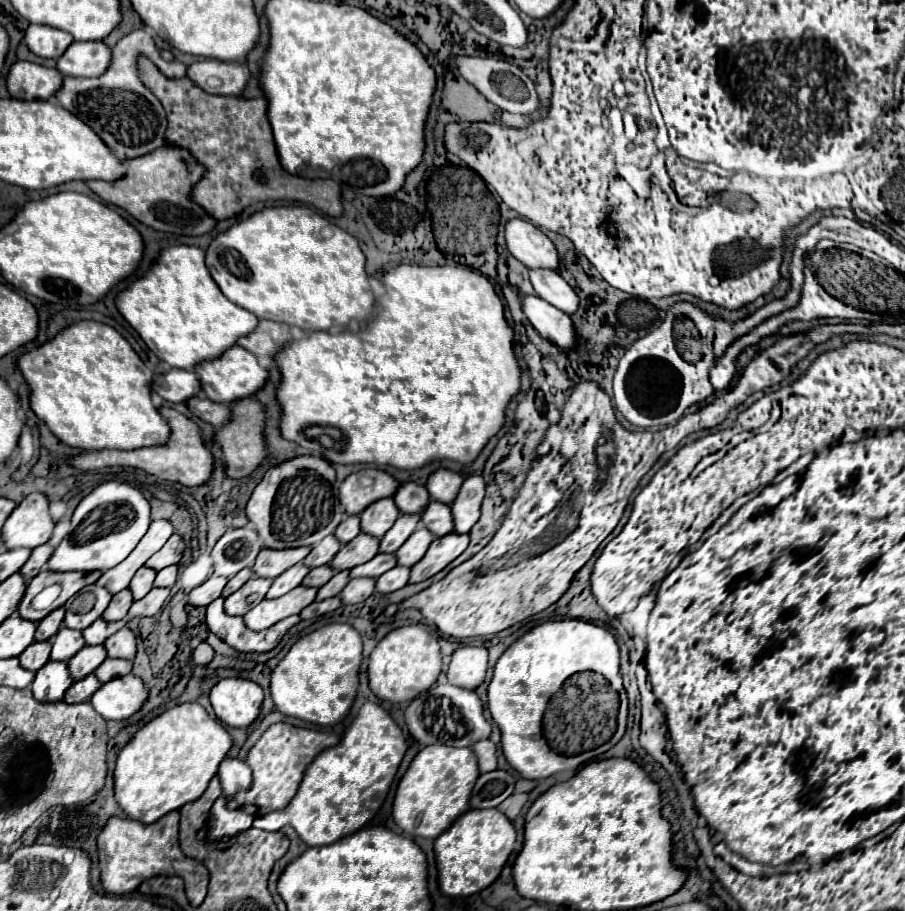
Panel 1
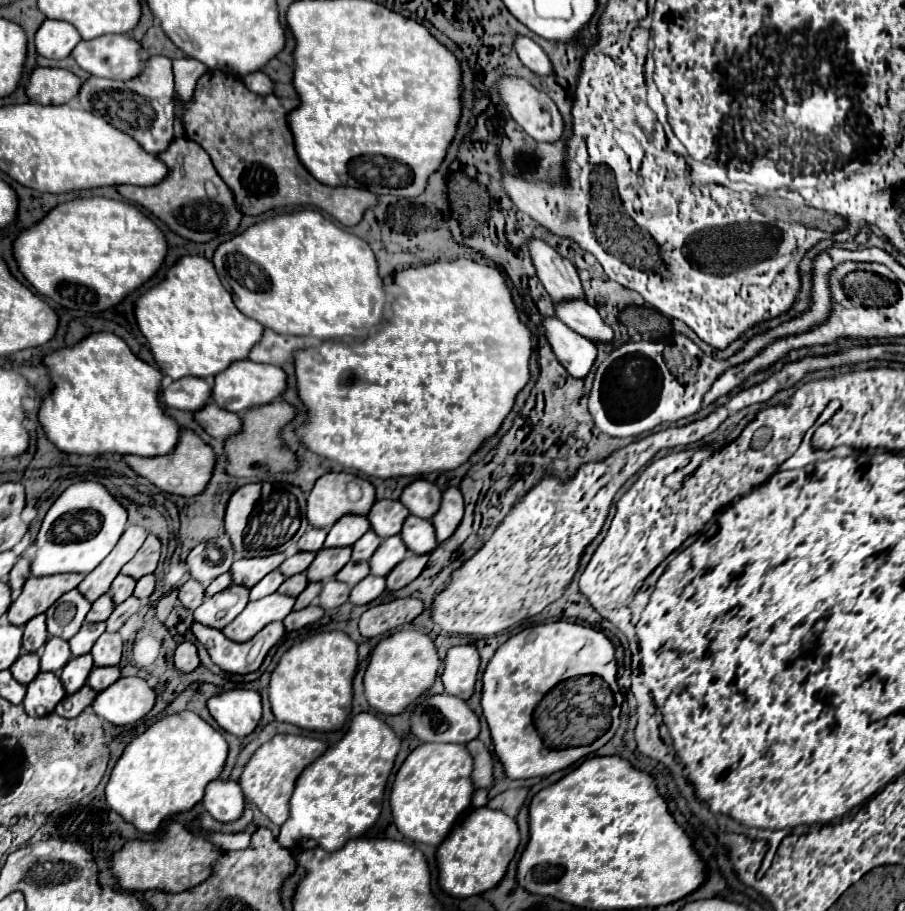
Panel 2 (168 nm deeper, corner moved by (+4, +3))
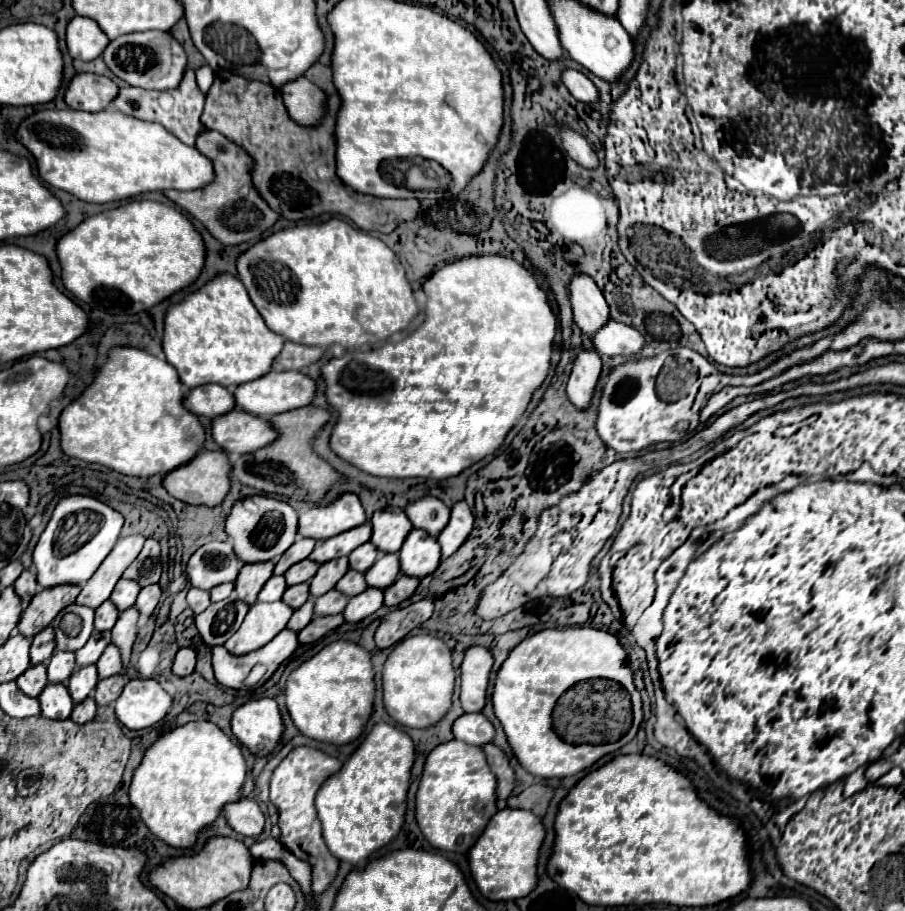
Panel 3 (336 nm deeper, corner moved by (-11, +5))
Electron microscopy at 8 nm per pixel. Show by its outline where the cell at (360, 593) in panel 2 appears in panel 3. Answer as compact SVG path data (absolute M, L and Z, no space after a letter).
M367 587L363 593L351 597L349 605L343 611L345 621L355 623L355 621L361 621L361 619L373 615L377 609L383 607L383 593L385 593L385 589Z

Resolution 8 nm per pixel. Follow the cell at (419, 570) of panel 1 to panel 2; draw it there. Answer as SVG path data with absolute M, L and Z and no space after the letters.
M406 555L406 559L400 561L386 575L386 591L398 591L398 589L406 587L410 581L414 581L426 567L428 557L430 555Z

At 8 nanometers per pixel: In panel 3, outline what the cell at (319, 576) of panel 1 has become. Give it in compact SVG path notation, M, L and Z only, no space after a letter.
M299 583L299 585L287 587L287 591L283 593L283 601L293 609L299 609L307 599L309 599L309 583Z

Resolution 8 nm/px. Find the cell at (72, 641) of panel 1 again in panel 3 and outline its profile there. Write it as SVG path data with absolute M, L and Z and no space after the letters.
M57 651L47 665L47 679L55 683L63 683L71 677L73 671L75 671L75 653Z

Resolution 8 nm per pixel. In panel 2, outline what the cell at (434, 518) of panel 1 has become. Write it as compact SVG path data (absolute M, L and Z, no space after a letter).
M412 515L404 521L400 537L402 537L406 549L414 555L432 553L438 545L432 523L426 519L420 519L420 517L412 517Z

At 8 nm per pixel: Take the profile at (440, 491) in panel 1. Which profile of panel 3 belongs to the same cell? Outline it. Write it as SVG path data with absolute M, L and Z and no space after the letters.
M425 495L407 505L405 513L413 527L427 529L431 535L439 535L441 529L449 523L449 507L435 495Z

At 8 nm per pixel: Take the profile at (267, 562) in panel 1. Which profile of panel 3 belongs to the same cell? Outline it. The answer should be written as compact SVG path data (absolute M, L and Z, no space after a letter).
M263 561L263 563L245 563L243 569L239 571L235 591L241 601L247 601L253 605L257 601L259 591L263 589L265 581L273 577L275 571L275 561Z

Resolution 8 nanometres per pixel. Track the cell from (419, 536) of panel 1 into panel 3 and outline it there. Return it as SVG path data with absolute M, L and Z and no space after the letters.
M383 553L375 561L375 565L365 573L365 577L367 577L369 587L389 587L391 583L395 583L399 573L401 573L399 555L397 553Z

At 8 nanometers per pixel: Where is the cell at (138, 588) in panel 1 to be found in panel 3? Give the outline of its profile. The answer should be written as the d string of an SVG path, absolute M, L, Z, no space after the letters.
M121 579L121 581L115 585L113 593L111 593L111 601L123 611L123 609L135 605L139 591L141 591L139 583L135 583L135 581L131 581L131 579Z

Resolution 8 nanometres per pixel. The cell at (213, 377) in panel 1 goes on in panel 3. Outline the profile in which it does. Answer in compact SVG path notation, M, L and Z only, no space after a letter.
M269 371L263 377L255 381L247 381L233 389L235 403L239 409L251 413L251 415L277 415L289 409L305 407L313 401L315 395L315 381L301 371Z

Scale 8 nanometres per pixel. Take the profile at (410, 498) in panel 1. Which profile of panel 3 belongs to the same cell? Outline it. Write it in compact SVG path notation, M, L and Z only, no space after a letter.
M383 509L373 513L371 517L373 525L373 537L371 543L381 553L393 553L399 551L407 533L413 529L409 517L405 515L405 509Z

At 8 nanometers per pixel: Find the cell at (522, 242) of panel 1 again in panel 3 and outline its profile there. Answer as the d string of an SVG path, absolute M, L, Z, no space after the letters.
M575 273L567 285L569 301L573 307L575 323L589 337L609 319L609 305L603 297L603 291L587 273Z

